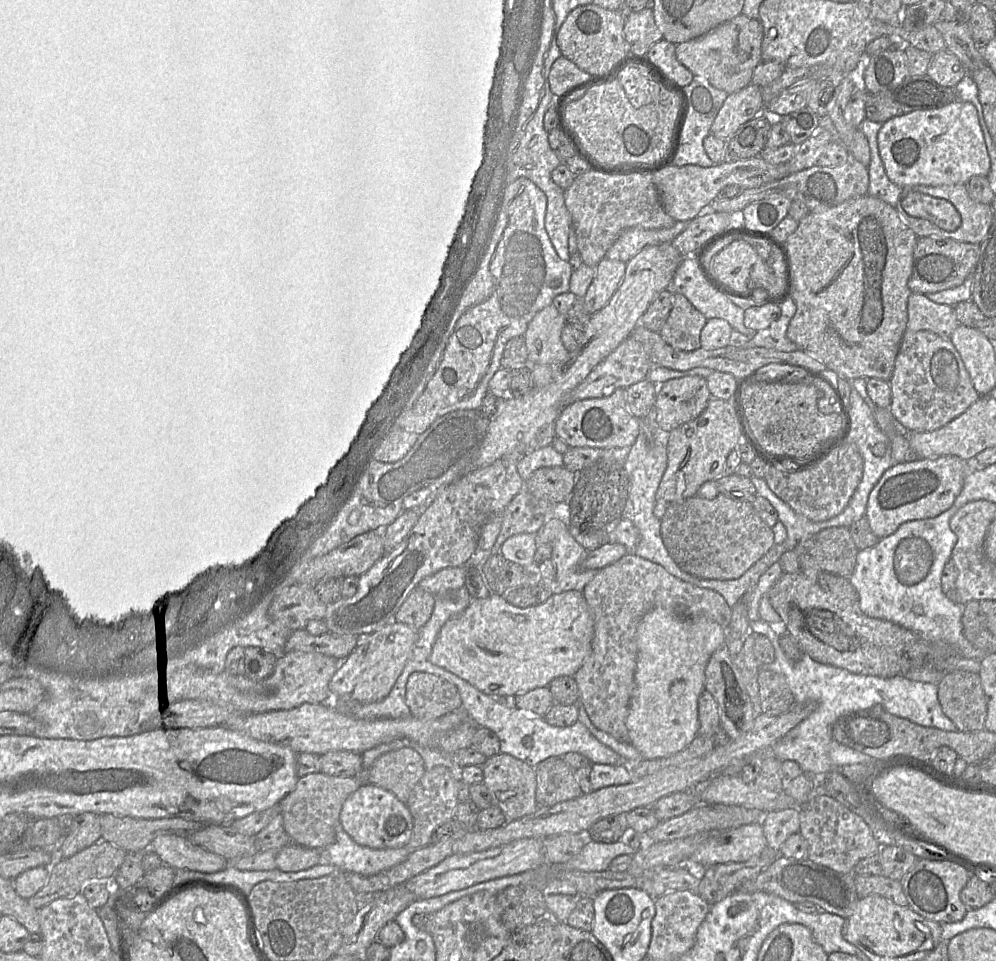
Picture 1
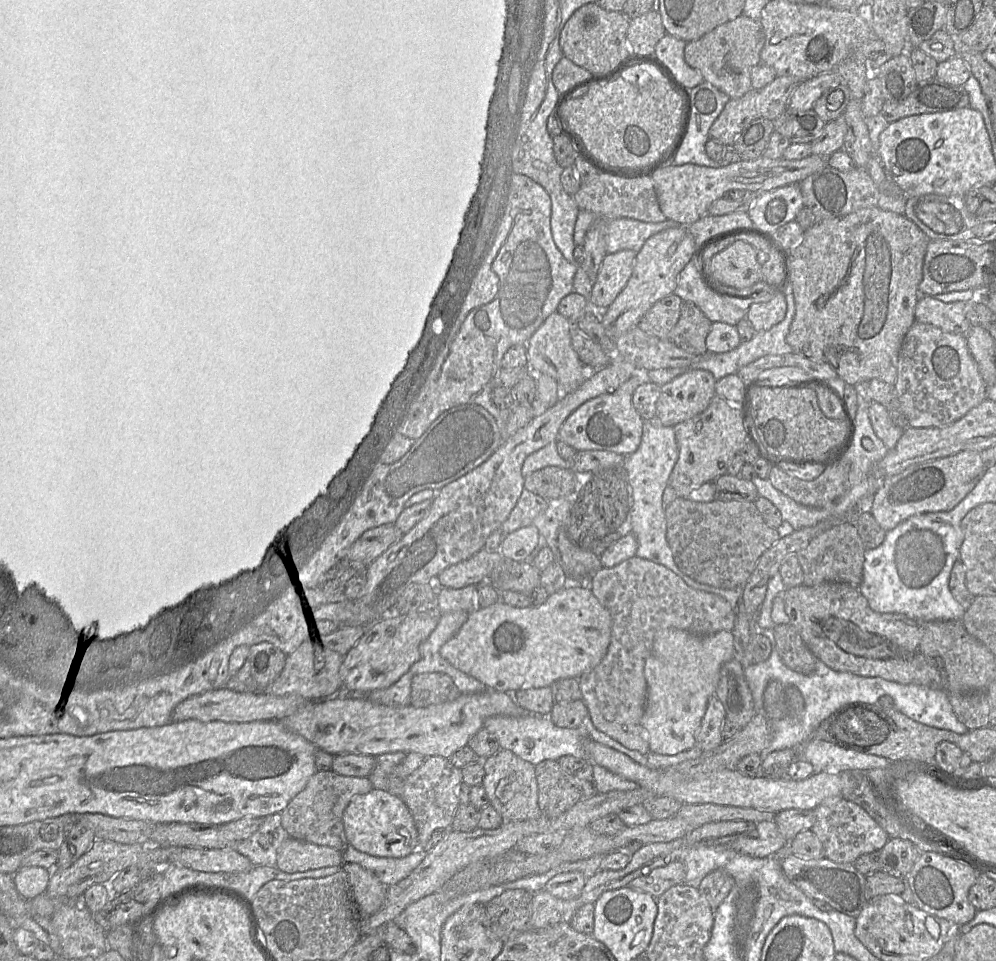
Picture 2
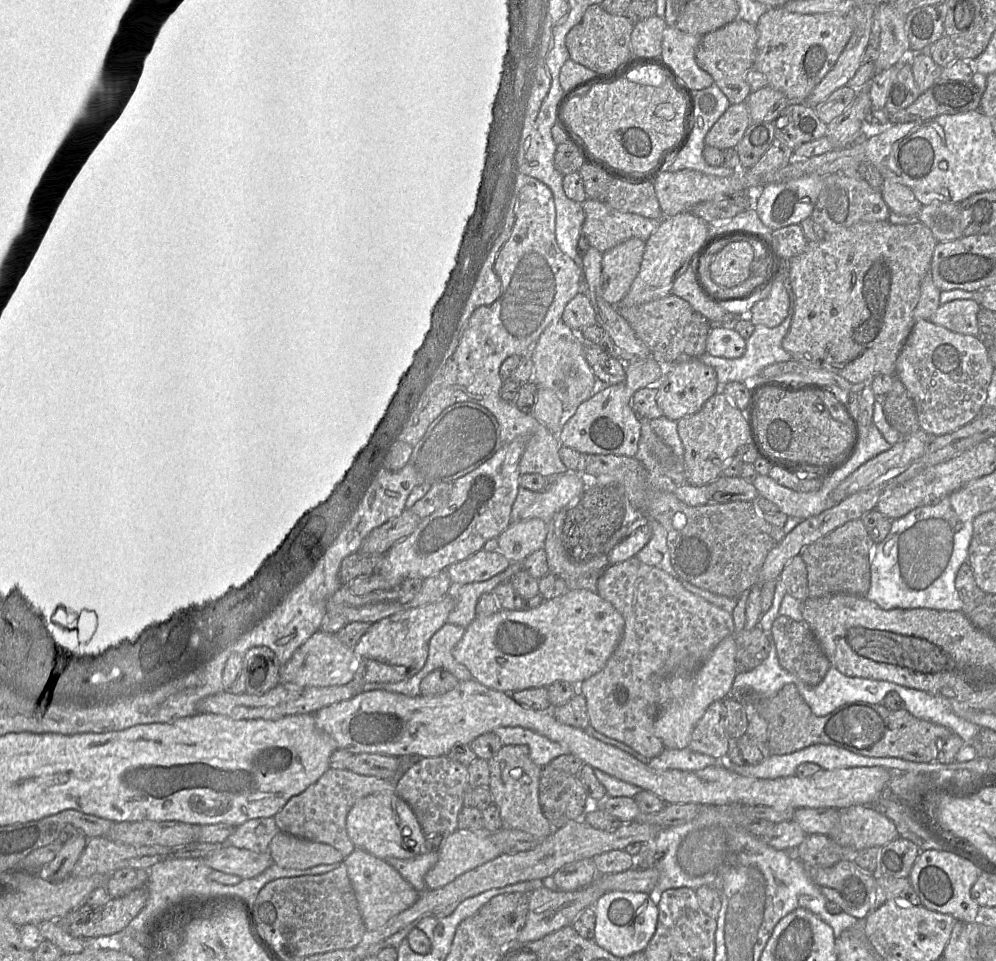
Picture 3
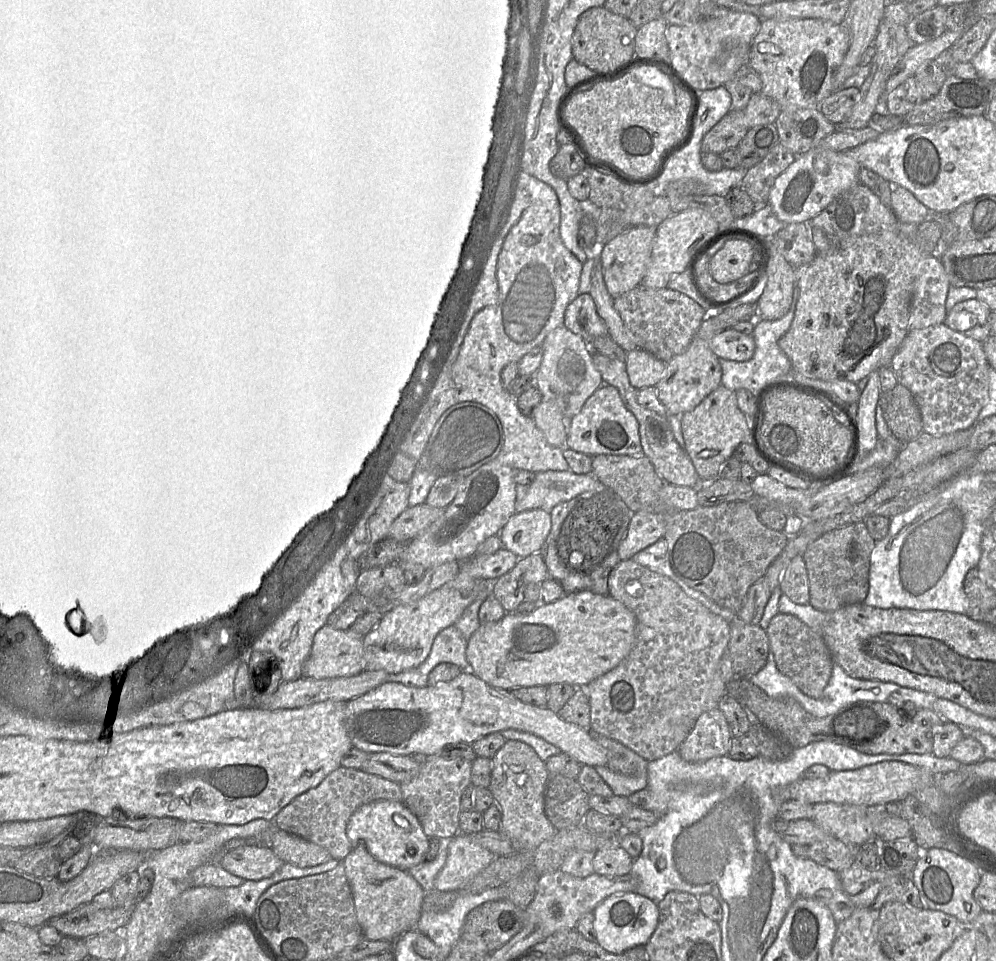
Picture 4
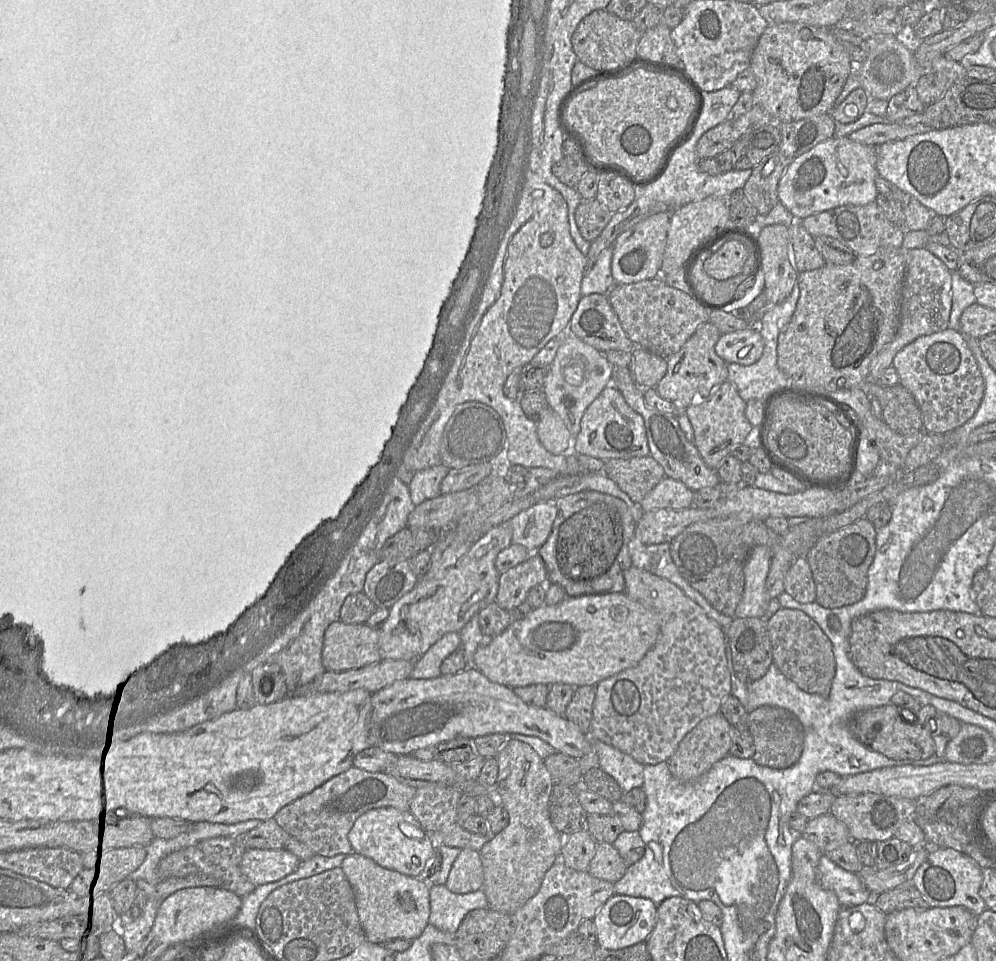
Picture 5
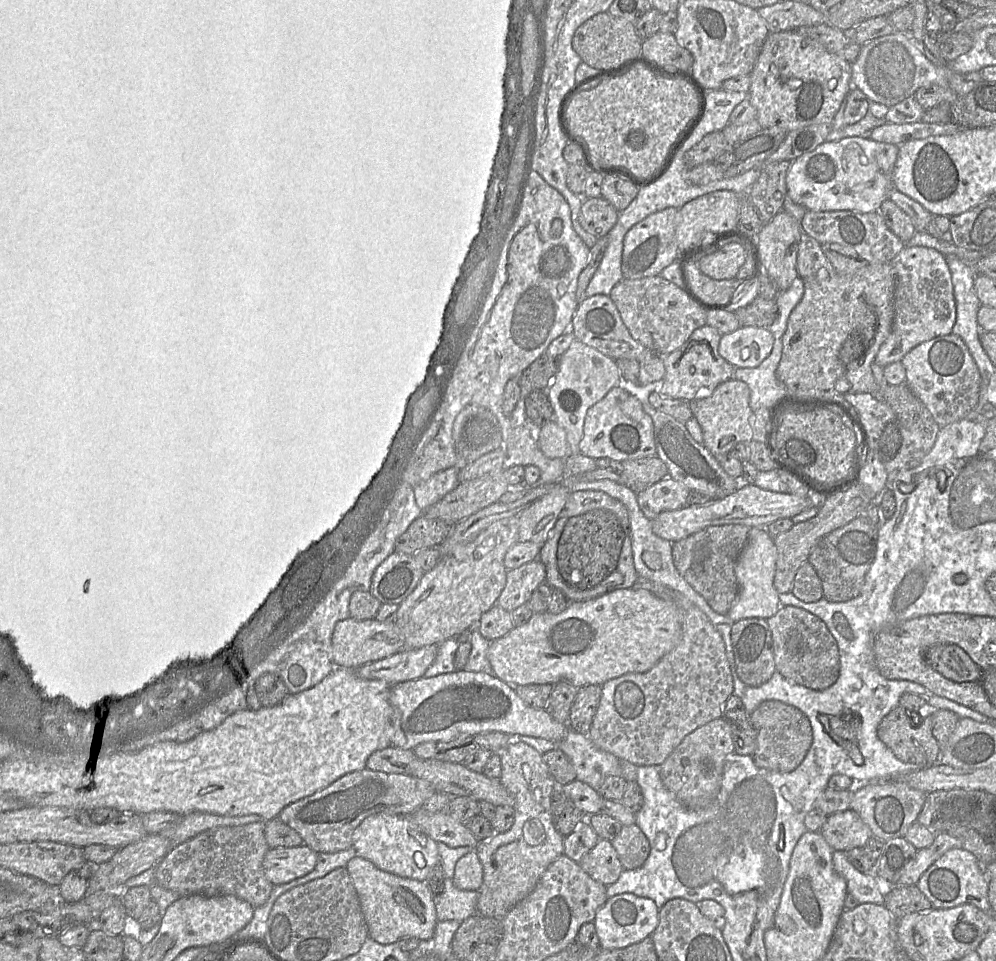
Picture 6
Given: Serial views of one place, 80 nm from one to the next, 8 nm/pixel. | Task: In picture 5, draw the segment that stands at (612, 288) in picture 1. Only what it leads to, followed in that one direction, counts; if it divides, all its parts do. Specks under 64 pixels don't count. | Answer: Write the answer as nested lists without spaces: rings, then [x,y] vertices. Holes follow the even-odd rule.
[[[660,212],[622,232],[614,241],[611,271],[616,285],[652,279],[660,275],[671,213]]]

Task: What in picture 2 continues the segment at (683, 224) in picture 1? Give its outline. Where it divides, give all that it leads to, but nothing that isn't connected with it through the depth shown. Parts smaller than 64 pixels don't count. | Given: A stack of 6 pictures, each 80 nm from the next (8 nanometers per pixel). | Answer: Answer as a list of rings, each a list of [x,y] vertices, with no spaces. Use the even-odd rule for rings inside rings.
[[[629,218],[609,220],[606,222],[606,254],[626,249],[638,252],[652,235],[678,226],[680,224],[668,219],[659,223],[649,223]]]

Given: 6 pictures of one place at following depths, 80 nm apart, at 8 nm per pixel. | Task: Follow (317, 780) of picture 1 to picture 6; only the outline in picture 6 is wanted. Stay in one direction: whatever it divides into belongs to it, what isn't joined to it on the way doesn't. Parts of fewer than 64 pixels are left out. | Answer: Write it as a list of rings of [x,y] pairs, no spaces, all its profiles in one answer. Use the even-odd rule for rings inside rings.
[[[367,768],[343,775],[326,788],[289,804],[276,817],[303,839],[304,845],[316,853],[335,853],[352,847],[352,835],[359,824],[373,814],[410,815],[437,791],[426,780],[405,774],[385,773]]]

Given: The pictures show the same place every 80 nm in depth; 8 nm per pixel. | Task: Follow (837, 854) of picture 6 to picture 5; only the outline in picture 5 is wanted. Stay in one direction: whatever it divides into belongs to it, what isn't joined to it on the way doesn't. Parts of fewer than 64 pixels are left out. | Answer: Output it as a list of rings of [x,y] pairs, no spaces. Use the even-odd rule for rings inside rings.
[[[822,855],[818,865],[818,882],[833,891],[842,908],[850,908],[863,903],[873,903],[873,895],[863,885],[857,874],[849,872]]]

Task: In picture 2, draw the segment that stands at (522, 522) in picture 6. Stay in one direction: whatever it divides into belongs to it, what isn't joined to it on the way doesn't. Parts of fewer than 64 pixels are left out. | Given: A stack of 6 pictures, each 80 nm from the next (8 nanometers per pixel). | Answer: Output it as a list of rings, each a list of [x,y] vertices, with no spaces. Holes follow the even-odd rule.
[[[533,525],[520,528],[503,538],[499,552],[505,559],[524,562],[538,546],[539,537],[537,527]]]

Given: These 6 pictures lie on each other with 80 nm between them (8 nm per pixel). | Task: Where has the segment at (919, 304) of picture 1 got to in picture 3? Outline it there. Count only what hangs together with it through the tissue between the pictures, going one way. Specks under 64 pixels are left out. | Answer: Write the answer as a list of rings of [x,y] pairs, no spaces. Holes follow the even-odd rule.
[[[973,299],[953,300],[941,304],[929,321],[958,334],[980,336],[977,321],[980,309],[980,303]]]

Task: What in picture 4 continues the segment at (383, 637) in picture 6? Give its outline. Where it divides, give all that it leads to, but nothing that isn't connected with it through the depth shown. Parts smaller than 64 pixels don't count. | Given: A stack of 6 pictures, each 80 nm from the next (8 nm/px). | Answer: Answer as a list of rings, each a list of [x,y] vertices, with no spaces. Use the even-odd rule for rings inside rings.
[[[323,626],[313,638],[311,653],[302,668],[302,677],[351,677],[366,670],[363,637],[350,629]]]

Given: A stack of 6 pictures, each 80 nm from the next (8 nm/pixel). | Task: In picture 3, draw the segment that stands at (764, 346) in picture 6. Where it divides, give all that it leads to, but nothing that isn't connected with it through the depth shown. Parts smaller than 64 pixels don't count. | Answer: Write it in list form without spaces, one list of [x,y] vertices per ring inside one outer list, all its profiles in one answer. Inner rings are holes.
[[[712,327],[706,339],[706,353],[716,357],[739,358],[746,348],[746,340],[732,328]]]

